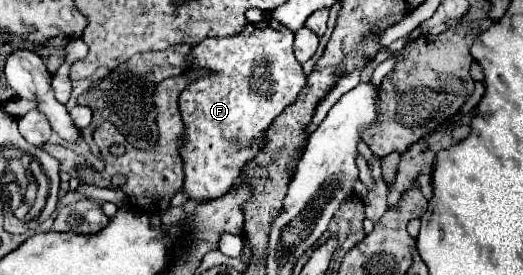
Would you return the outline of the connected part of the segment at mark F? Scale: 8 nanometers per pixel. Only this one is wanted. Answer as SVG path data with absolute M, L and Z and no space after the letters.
M266 19L248 23L238 35L202 39L190 49L188 71L212 67L212 73L192 81L178 97L184 123L180 157L184 161L188 197L196 201L216 199L230 191L244 165L264 145L266 129L296 101L306 85L306 75L294 57L292 43L294 33L288 27L276 19Z

